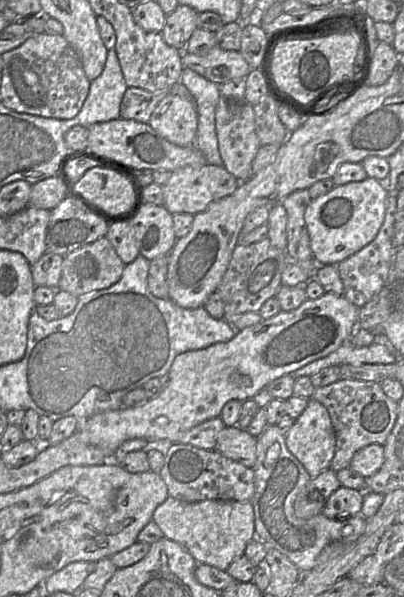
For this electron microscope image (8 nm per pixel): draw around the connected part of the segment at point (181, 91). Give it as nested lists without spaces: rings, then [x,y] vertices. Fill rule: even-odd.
[[[180,81],[169,88],[156,91],[128,87],[120,103],[120,117],[148,123],[156,105],[167,95],[178,95],[193,100],[189,90]]]

